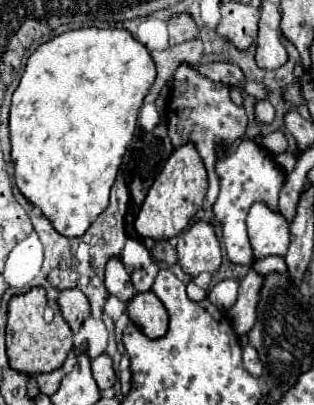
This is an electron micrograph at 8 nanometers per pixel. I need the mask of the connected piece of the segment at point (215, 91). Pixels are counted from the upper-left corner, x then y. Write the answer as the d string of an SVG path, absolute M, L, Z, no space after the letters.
M187 63L179 65L173 75L173 91L167 105L167 129L173 147L181 147L185 143L195 143L199 155L205 163L209 175L209 191L203 201L203 209L211 209L219 195L219 177L215 173L217 161L217 147L219 145L233 145L239 141L247 129L247 113L243 107L235 105L229 97L229 87L223 83L209 81L207 77L199 75Z

